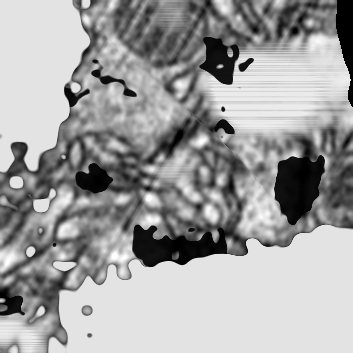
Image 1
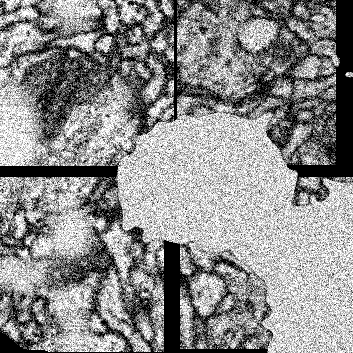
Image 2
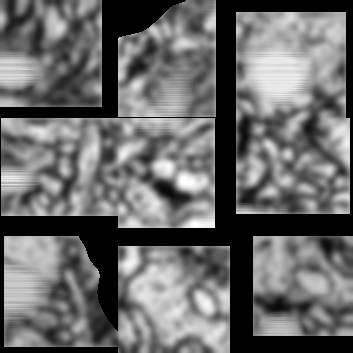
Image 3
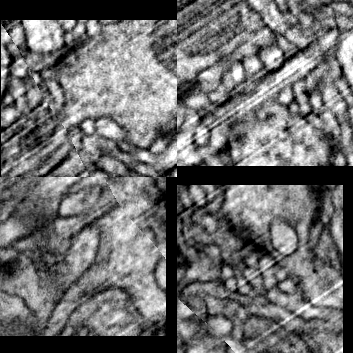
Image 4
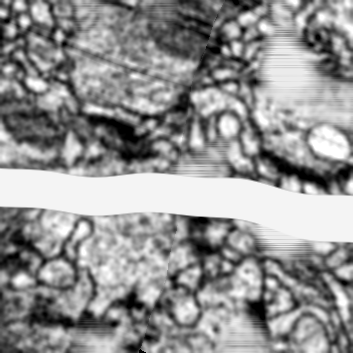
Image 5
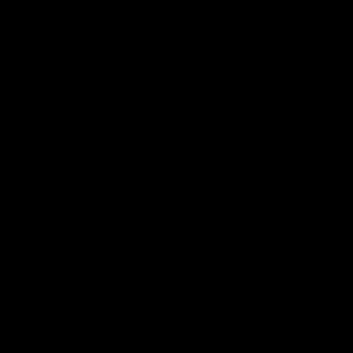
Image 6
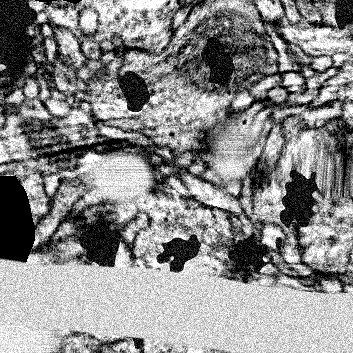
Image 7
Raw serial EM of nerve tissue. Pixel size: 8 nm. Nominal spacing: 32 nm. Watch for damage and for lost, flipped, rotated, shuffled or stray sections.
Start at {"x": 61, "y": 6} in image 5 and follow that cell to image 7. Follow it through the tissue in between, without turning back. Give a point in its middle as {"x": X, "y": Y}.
{"x": 91, "y": 51}

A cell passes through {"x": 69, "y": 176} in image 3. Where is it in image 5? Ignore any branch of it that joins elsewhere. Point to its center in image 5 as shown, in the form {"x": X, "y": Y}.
{"x": 281, "y": 15}

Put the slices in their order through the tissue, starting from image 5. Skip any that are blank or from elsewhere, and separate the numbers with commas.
5, 7, 2, 1, 4, 3

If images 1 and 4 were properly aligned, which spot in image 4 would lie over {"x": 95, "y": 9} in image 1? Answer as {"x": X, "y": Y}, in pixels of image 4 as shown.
{"x": 131, "y": 27}

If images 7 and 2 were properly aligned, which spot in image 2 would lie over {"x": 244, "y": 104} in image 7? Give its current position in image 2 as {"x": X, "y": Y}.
{"x": 129, "y": 68}

